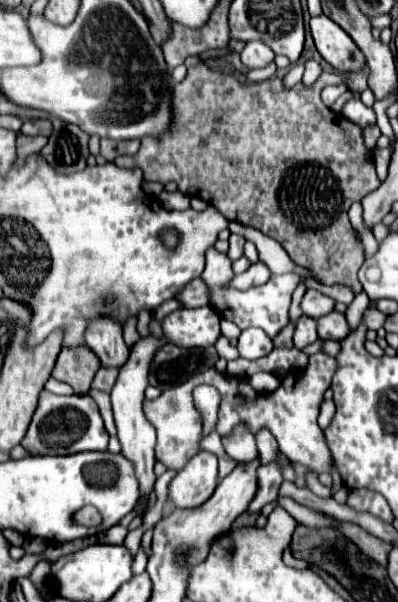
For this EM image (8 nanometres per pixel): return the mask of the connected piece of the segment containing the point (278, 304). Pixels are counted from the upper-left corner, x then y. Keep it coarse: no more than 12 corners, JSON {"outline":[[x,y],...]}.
{"outline":[[214,247],[202,279],[208,305],[240,329],[274,337],[288,323],[298,275],[247,291],[226,287],[232,263]]}

